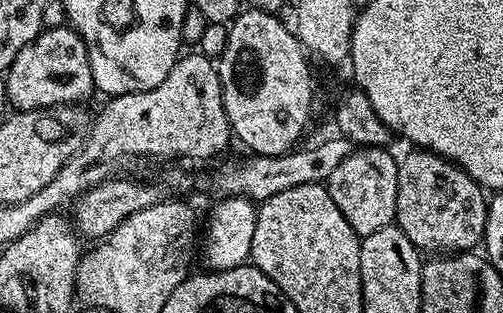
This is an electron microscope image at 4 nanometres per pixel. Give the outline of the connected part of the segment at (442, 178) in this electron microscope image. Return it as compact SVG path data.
M410 150L406 157L398 160L398 185L396 186L396 210L394 220L400 231L412 241L414 247L426 254L457 254L471 251L468 246L468 222L480 220L486 224L487 197L484 189L463 168L445 160L435 152Z

